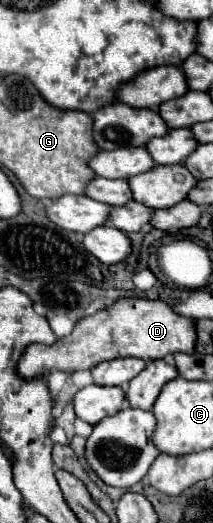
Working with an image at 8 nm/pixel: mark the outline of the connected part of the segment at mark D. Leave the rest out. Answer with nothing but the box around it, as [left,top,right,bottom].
[17,298,197,378]

